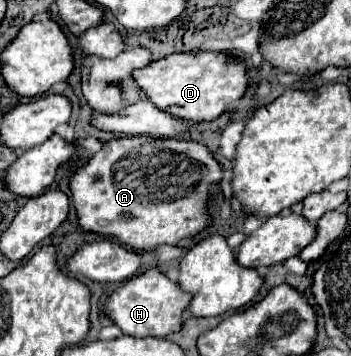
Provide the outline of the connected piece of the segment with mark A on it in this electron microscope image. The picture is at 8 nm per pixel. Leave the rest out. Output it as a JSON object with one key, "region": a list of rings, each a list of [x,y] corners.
{"region":[[[139,135],[103,143],[101,151],[89,157],[89,161],[69,177],[69,189],[81,231],[115,237],[117,243],[135,251],[153,251],[157,245],[177,245],[207,227],[207,193],[213,195],[219,191],[219,181],[221,165],[205,145],[183,139],[155,139]]]}

